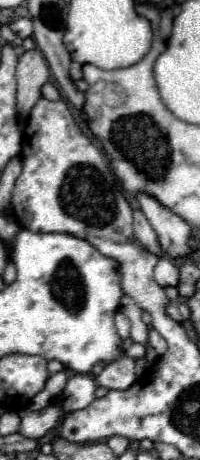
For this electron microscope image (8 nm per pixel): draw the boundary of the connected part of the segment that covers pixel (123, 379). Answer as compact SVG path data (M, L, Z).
M128 355L108 363L100 375L96 375L96 383L106 389L128 389L136 381L134 377L134 359Z

